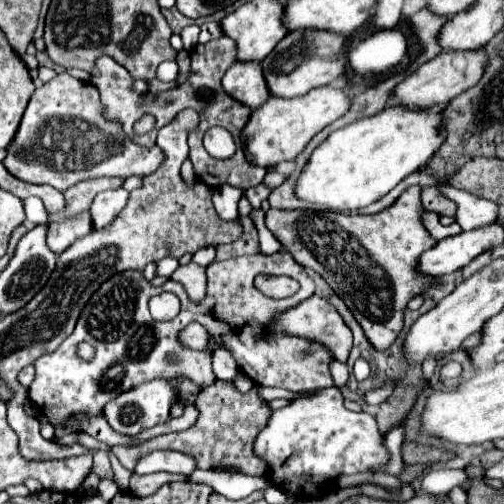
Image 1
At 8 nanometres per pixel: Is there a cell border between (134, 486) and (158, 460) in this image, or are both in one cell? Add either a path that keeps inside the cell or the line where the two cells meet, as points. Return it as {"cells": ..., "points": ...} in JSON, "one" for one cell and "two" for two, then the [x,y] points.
{"cells":"two","points":[[134,473],[137,475],[147,475],[158,472],[169,472],[173,474],[190,474]]}

